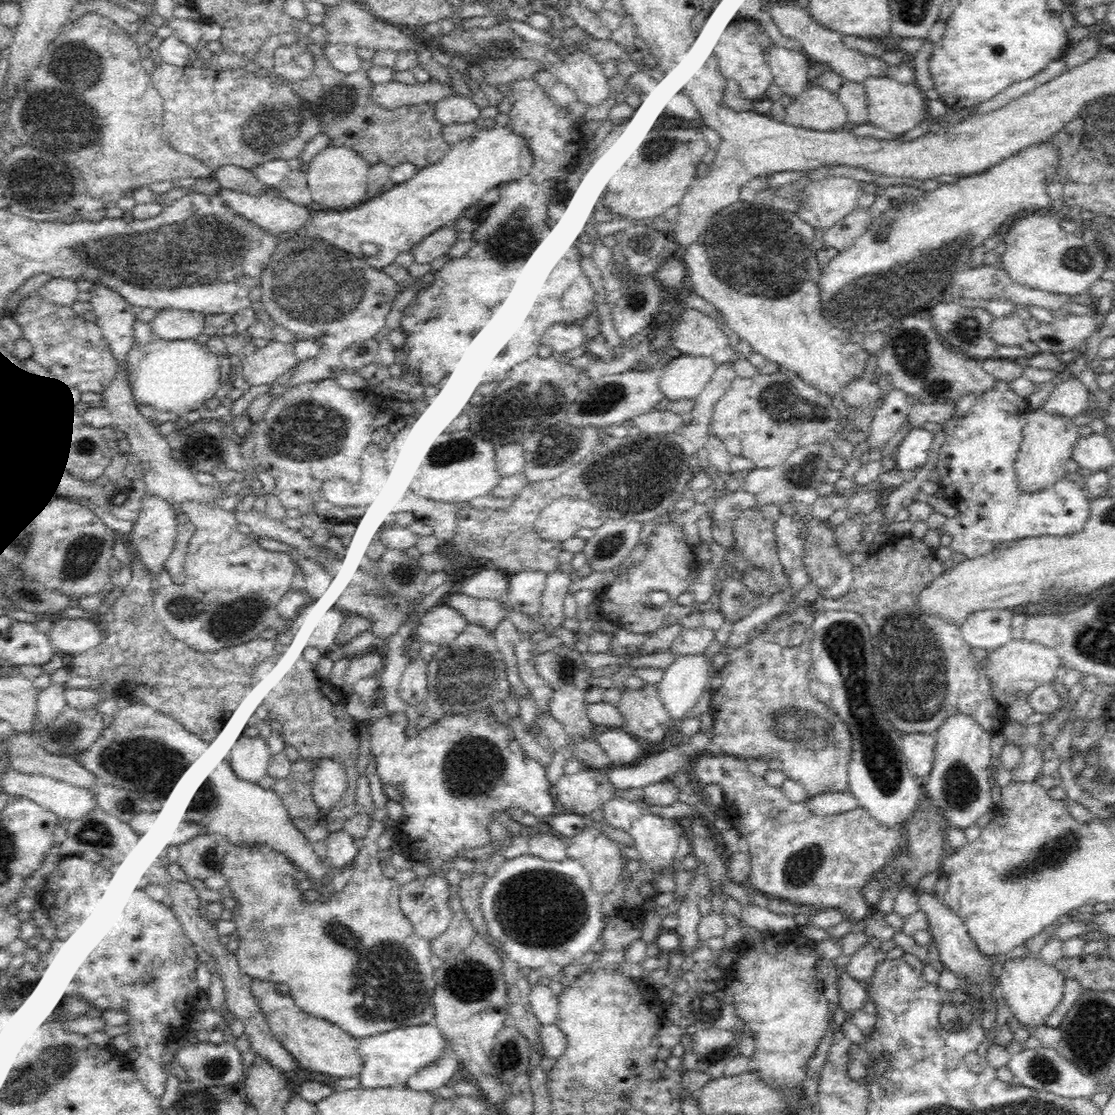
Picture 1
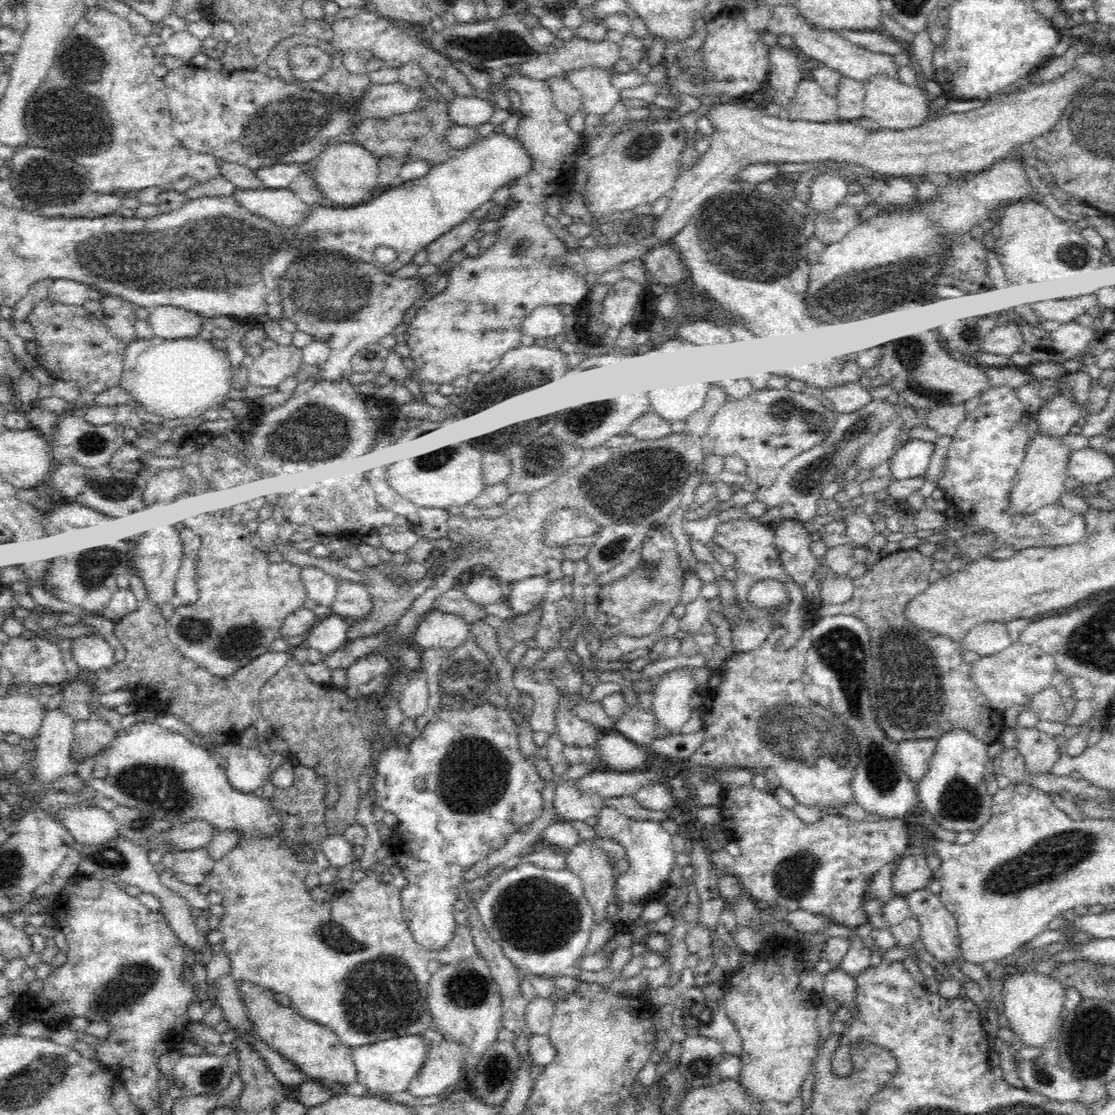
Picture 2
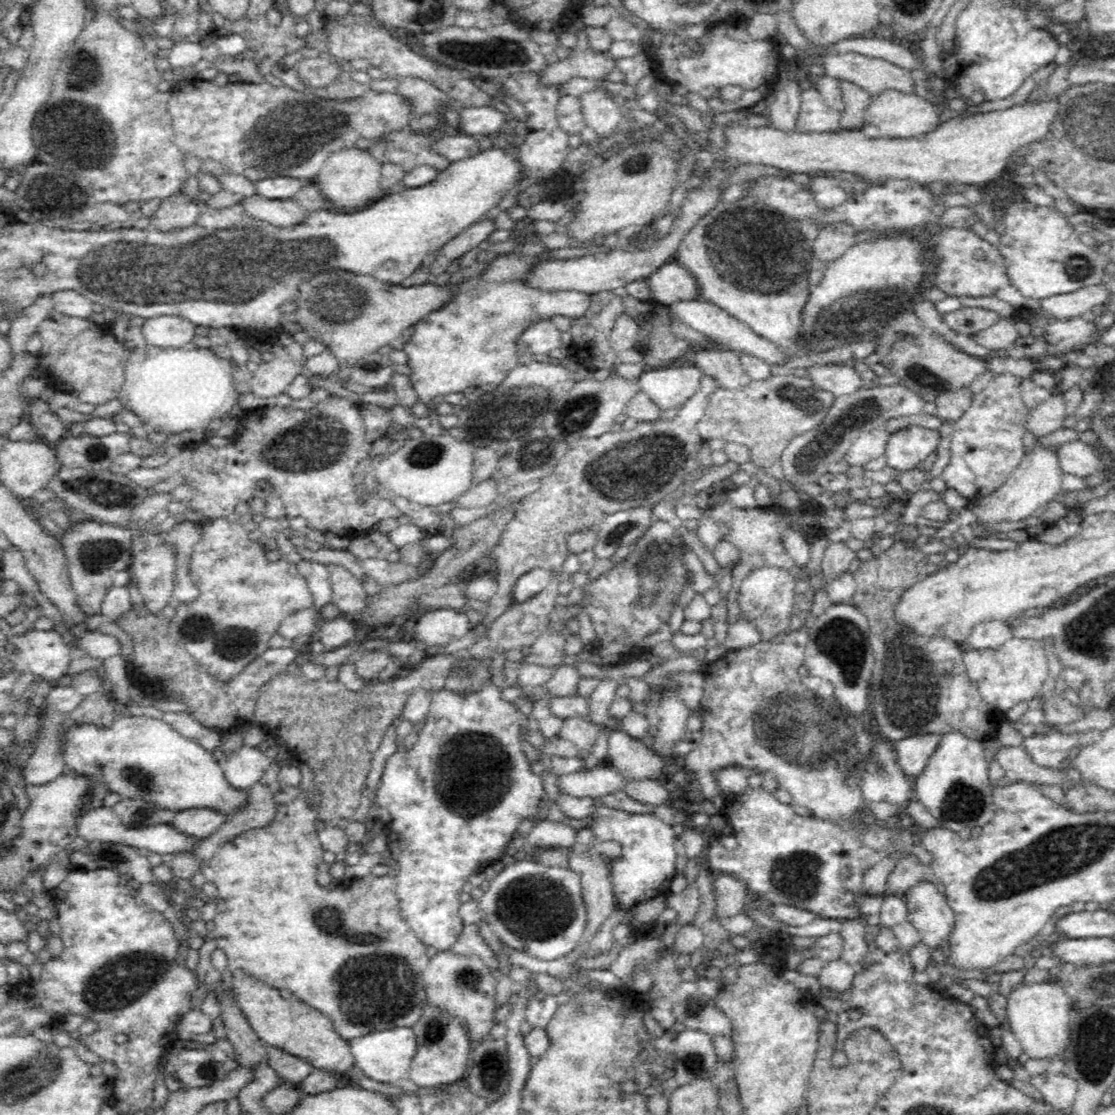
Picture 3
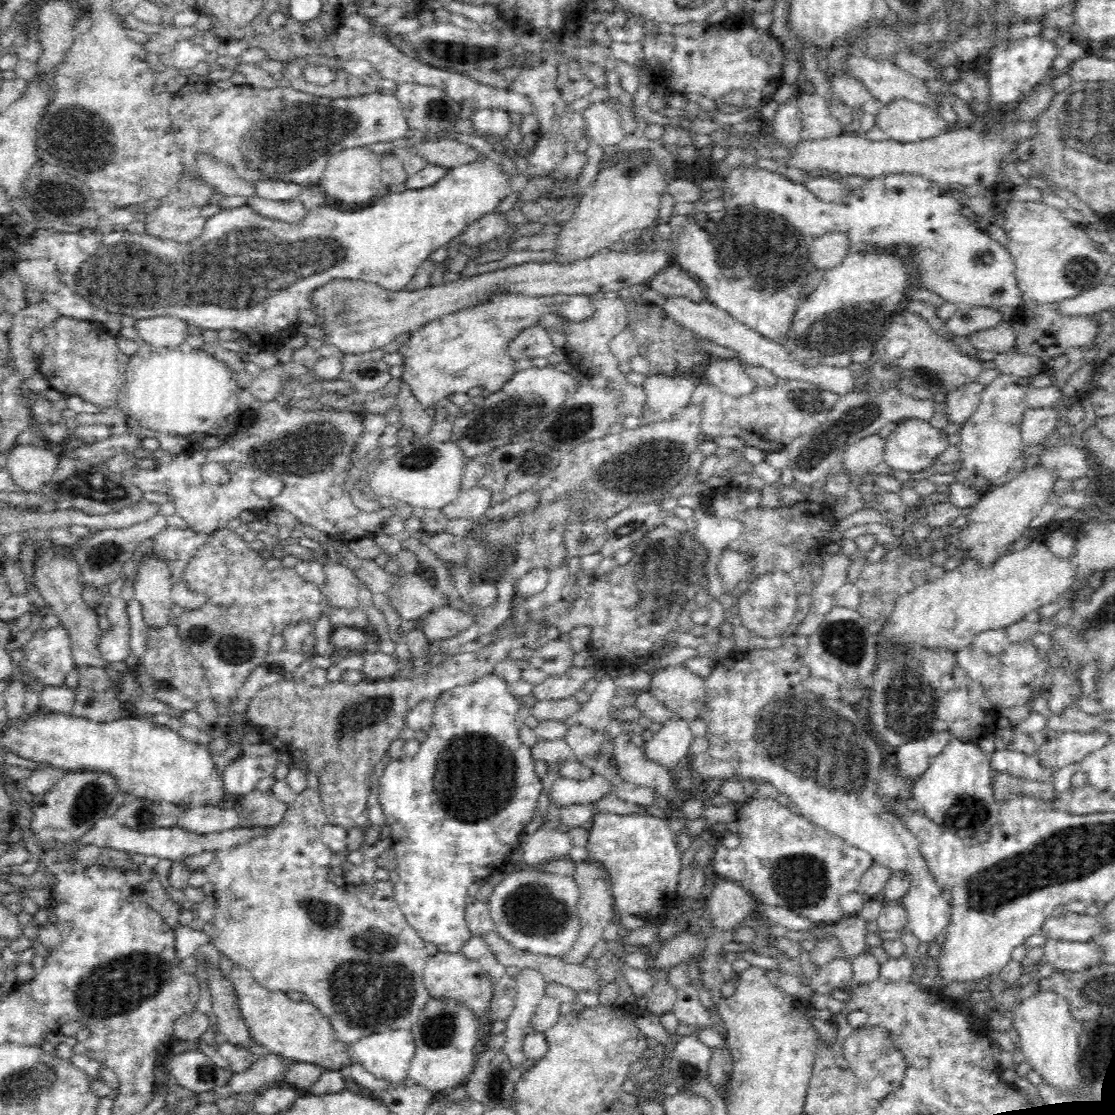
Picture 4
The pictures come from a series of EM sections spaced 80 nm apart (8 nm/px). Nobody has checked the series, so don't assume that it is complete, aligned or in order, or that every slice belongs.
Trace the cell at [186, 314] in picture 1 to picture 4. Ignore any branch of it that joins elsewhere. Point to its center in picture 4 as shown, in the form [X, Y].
[161, 331]

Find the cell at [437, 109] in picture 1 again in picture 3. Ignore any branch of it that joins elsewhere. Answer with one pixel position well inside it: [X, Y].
[484, 120]

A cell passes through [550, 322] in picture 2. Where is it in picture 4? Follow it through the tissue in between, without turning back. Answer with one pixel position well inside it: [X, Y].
[536, 342]

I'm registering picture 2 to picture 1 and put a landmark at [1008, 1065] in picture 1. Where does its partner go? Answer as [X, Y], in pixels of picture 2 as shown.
[1003, 1064]

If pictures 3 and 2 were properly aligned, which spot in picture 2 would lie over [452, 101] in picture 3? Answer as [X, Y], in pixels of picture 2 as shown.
[450, 94]

